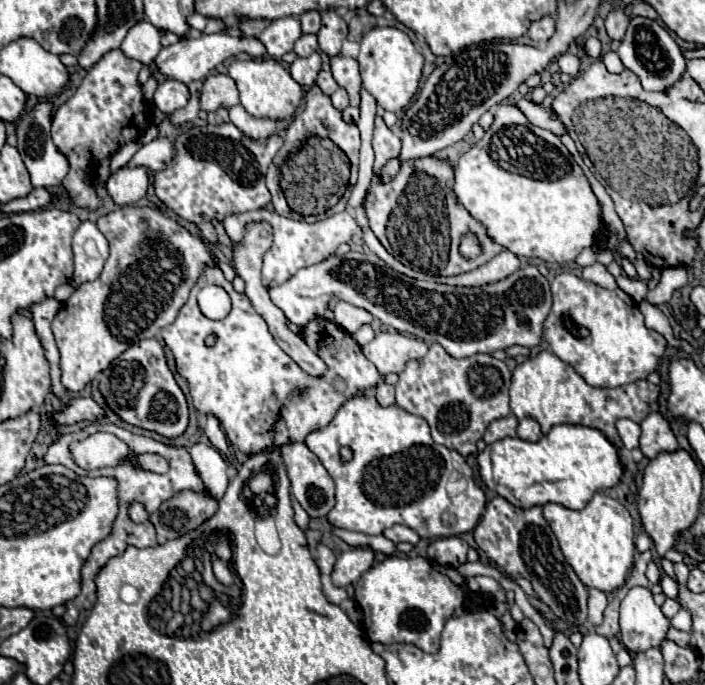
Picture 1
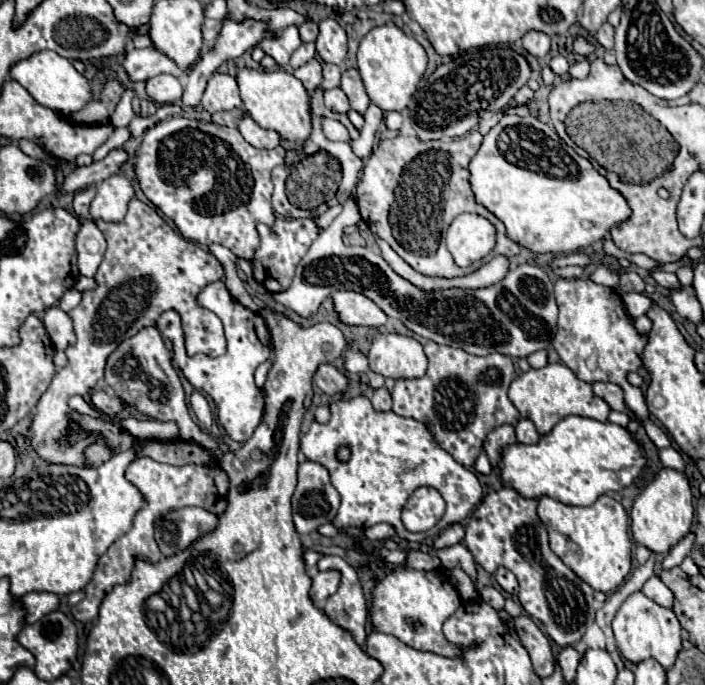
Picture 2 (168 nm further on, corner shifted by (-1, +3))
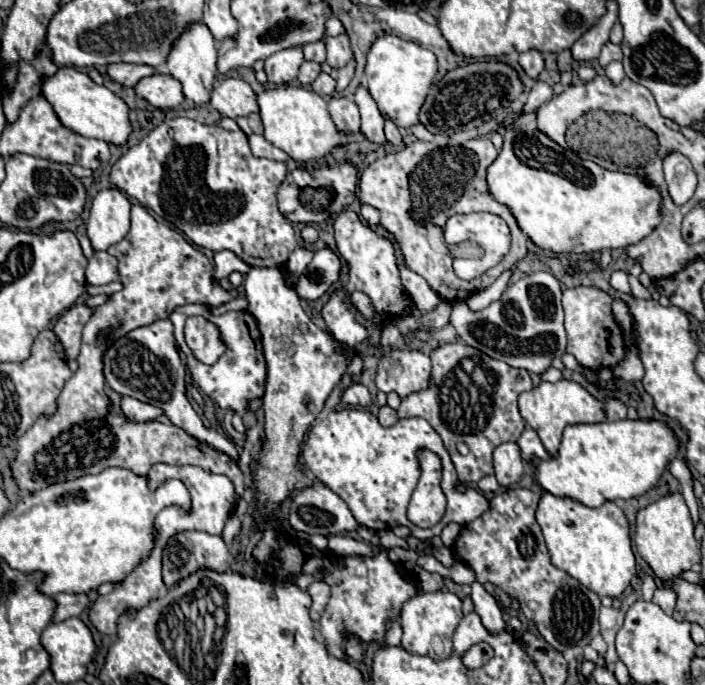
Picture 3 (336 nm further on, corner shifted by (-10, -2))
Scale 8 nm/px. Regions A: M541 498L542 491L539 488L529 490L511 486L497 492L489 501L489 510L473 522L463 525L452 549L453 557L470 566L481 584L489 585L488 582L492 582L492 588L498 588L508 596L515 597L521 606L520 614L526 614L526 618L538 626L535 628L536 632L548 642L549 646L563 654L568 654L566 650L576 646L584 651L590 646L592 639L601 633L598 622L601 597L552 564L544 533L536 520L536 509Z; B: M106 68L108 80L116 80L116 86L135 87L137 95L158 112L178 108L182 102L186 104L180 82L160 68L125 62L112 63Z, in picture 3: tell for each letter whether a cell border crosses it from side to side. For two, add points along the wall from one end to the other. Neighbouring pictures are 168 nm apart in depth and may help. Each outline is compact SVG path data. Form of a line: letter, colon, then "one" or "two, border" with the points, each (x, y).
A: one
B: two, border (160, 72), (143, 77), (134, 86)

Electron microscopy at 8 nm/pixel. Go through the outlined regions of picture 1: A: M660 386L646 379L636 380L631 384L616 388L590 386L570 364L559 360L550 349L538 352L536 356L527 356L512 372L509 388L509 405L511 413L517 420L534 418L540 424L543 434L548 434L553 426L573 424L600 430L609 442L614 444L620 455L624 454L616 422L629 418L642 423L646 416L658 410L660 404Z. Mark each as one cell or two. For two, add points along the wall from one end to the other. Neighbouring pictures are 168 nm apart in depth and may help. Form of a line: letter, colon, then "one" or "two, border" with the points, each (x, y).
A: one

